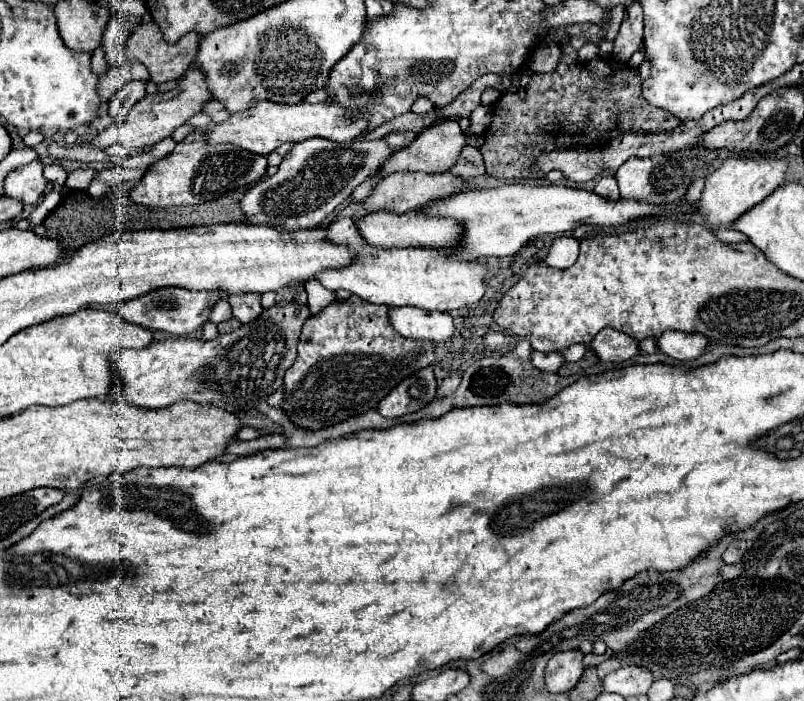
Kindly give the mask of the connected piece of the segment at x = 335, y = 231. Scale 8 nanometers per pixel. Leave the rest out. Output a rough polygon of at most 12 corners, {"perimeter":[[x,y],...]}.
{"perimeter":[[351,217],[327,241],[355,251],[315,275],[369,303],[453,311],[487,265],[435,249],[367,247]]}

